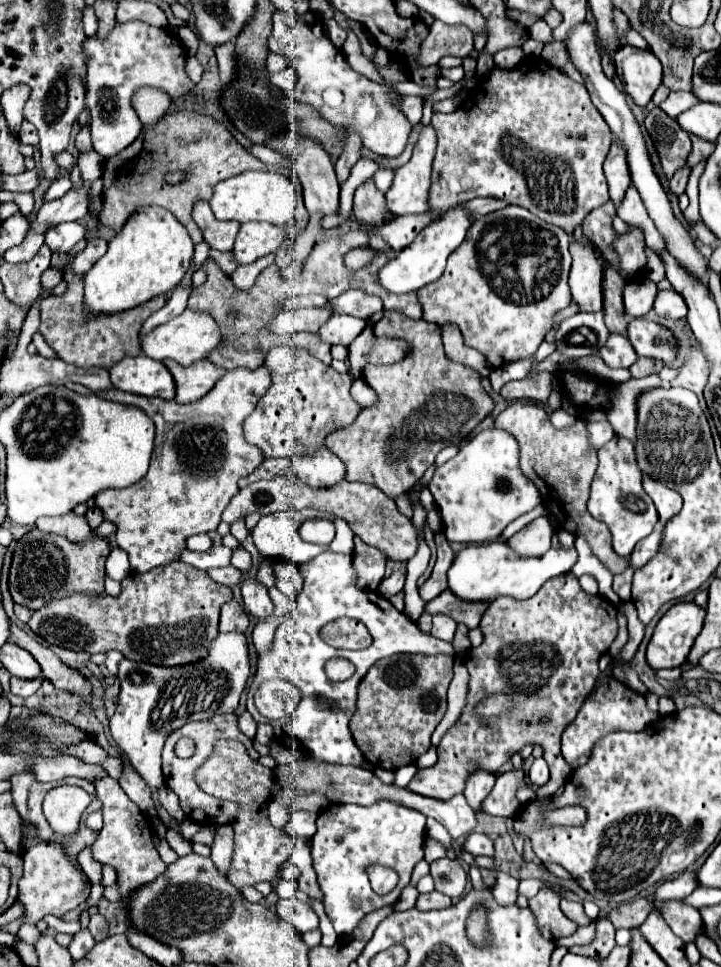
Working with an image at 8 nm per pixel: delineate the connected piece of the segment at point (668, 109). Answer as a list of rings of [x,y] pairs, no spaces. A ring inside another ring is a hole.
[[[677,91],[677,93],[671,93],[671,95],[667,97],[667,101],[663,101],[659,107],[661,107],[669,117],[675,119],[679,113],[691,109],[691,107],[697,105],[697,103],[699,103],[699,99],[697,99],[693,93],[689,93],[689,91]]]

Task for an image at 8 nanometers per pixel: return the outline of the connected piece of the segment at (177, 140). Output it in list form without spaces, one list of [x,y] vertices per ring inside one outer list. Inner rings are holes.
[[[179,111],[179,113],[173,113],[173,115],[165,115],[157,125],[155,125],[155,139],[151,141],[147,135],[139,137],[139,155],[131,161],[127,161],[121,169],[117,169],[117,161],[115,159],[109,159],[105,163],[105,169],[103,169],[103,211],[99,215],[99,221],[103,225],[109,225],[111,229],[119,231],[125,221],[129,219],[131,213],[135,213],[137,207],[141,205],[157,205],[157,207],[165,207],[167,211],[171,211],[177,221],[181,221],[181,225],[189,231],[191,235],[191,241],[197,245],[203,241],[203,235],[201,235],[201,229],[195,225],[195,221],[191,219],[191,211],[193,211],[193,205],[197,201],[209,201],[211,195],[213,195],[213,189],[219,181],[223,179],[229,179],[229,177],[235,177],[239,173],[245,173],[245,171],[267,171],[267,165],[261,163],[259,159],[255,159],[251,153],[247,153],[237,141],[235,137],[231,135],[231,131],[215,121],[213,117],[207,117],[207,115],[197,115],[195,111]],[[169,171],[187,171],[189,177],[185,181],[181,181],[179,185],[167,185],[163,181],[163,175],[169,173]]]

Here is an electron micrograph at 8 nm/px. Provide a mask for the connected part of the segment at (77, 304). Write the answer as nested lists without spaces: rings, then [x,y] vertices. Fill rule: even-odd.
[[[81,239],[69,251],[69,259],[63,267],[63,281],[67,283],[67,291],[59,297],[47,297],[41,301],[39,331],[43,333],[49,347],[57,353],[57,357],[63,359],[65,363],[73,363],[77,367],[109,369],[115,363],[119,363],[123,357],[133,357],[133,355],[141,353],[141,345],[139,345],[141,325],[151,313],[155,313],[157,309],[161,309],[165,305],[165,297],[163,295],[153,297],[153,301],[147,301],[145,305],[139,305],[137,309],[127,309],[125,313],[115,313],[113,317],[89,317],[89,313],[85,313],[85,305],[83,305],[83,277],[79,273],[73,273],[73,269],[71,269],[71,259],[85,245],[87,245],[87,239]]]

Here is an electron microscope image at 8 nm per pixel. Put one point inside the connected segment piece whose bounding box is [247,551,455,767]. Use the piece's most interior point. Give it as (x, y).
(320, 723)

